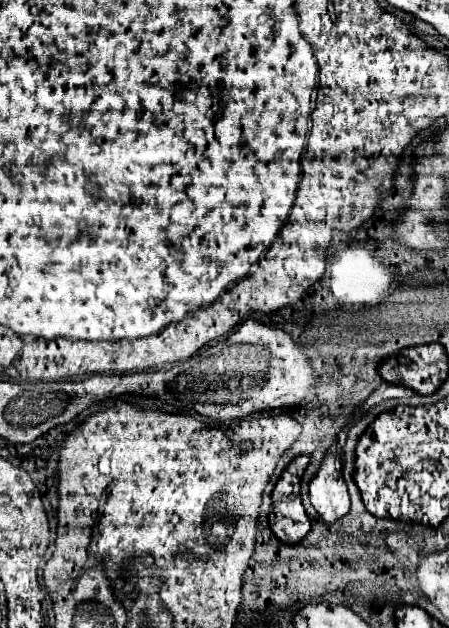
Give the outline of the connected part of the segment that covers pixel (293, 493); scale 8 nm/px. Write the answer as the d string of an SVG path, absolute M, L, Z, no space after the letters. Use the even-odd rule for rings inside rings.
M296 456L272 490L272 512L268 514L268 524L272 532L288 544L300 542L310 532L310 520L300 500L300 478L308 462L308 456Z

